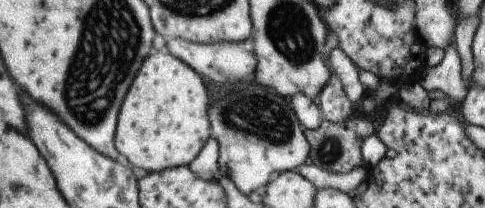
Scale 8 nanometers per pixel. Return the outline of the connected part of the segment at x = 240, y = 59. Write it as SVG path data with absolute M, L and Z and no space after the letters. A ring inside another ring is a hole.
M251 36L241 42L215 41L209 44L171 39L166 41L163 50L169 51L177 60L190 66L200 77L203 76L207 80L221 82L221 84L235 84L235 82L243 82L243 80L247 80L248 83L254 82L256 58Z

